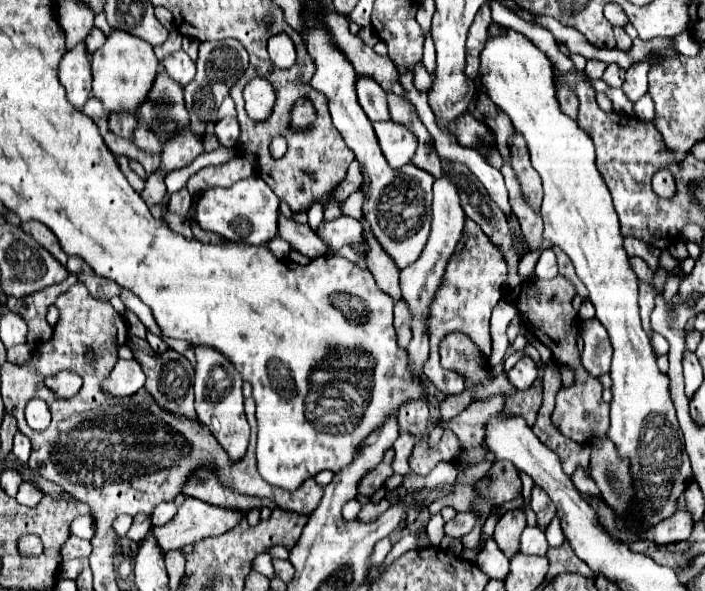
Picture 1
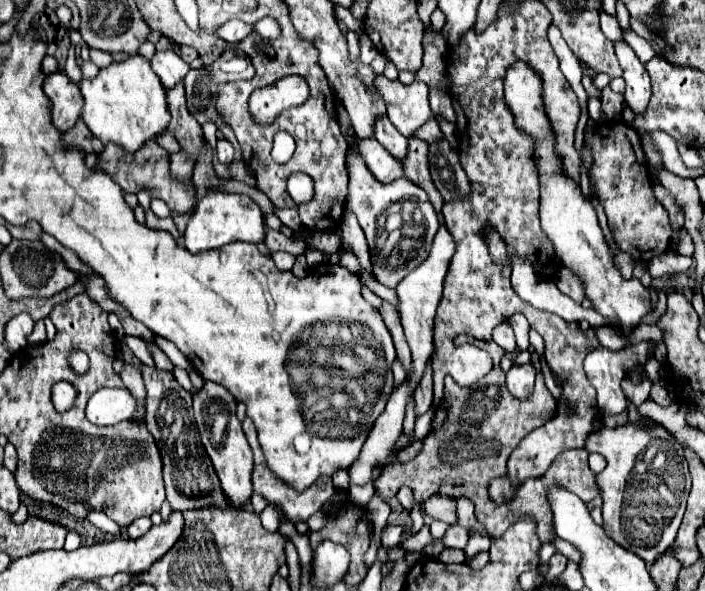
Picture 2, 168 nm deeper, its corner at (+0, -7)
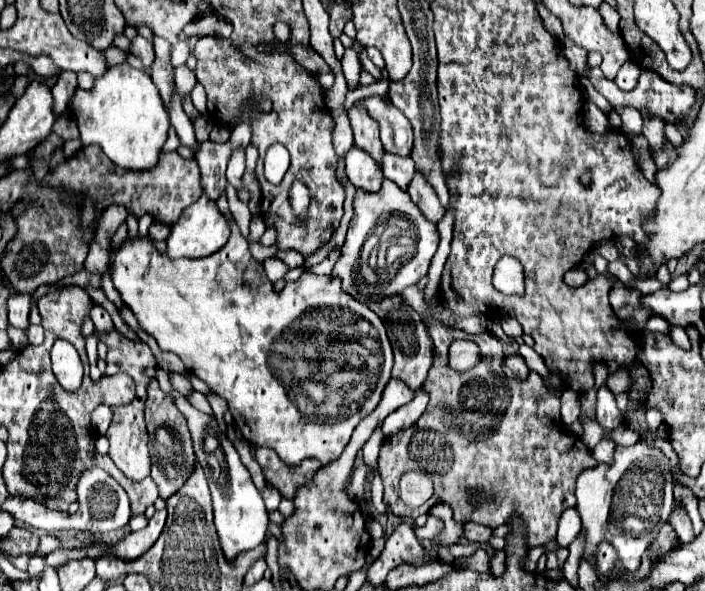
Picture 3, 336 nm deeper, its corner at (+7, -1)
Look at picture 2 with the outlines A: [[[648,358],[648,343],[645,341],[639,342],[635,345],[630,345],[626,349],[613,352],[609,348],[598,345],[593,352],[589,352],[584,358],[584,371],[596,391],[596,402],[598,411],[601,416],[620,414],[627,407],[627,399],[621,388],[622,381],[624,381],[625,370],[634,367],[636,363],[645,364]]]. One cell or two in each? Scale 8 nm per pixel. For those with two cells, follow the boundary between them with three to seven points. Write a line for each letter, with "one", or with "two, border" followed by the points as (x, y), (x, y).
A: one

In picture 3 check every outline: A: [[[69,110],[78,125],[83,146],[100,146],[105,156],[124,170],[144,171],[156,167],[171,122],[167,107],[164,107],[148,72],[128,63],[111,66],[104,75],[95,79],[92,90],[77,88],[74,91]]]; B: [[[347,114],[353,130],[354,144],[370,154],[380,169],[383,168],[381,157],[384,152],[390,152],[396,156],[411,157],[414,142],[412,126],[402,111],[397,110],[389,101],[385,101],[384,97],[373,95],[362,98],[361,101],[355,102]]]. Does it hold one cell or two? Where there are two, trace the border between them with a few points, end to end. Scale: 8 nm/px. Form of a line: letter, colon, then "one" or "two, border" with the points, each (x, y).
A: one
B: two, border (355, 105), (360, 104), (376, 121), (380, 142), (385, 151)

